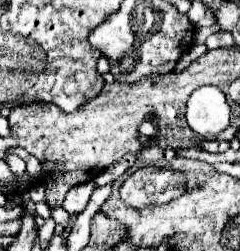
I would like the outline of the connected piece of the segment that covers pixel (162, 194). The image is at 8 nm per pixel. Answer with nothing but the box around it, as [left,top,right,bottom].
[120,166,186,208]

